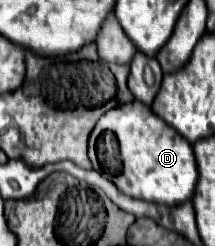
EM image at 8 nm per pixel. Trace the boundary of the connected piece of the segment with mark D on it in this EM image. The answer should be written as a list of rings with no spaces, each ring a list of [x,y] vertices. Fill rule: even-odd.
[[[139,100],[119,104],[99,118],[89,136],[89,150],[97,158],[95,168],[127,196],[167,206],[183,204],[193,196],[197,164],[191,142]]]

